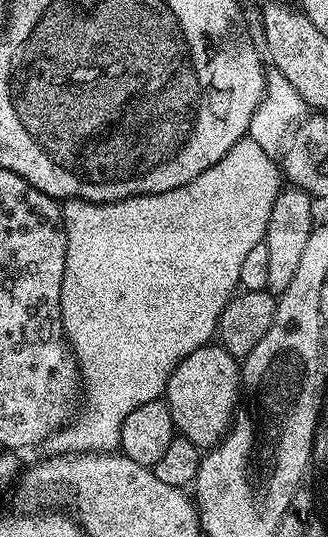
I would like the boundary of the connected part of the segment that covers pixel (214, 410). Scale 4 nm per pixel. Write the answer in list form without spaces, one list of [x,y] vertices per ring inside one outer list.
[[[220,345],[195,349],[171,373],[163,399],[169,404],[174,428],[180,434],[186,435],[198,449],[214,446],[228,431],[239,403],[238,360]]]

